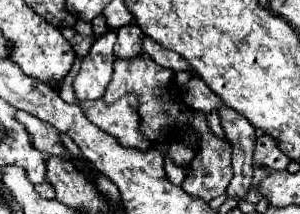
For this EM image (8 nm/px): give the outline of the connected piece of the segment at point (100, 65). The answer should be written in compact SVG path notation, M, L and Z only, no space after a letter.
M107 32L97 38L91 52L81 60L81 68L73 80L73 90L79 102L97 100L105 94L107 84L113 76L113 46L117 42L115 32Z

